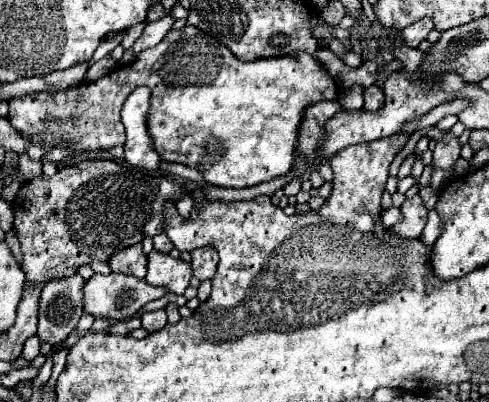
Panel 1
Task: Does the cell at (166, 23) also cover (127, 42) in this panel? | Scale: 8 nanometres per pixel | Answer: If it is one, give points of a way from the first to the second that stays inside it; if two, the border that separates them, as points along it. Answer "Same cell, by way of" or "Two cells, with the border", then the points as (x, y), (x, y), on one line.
Two cells, with the border (128, 53), (132, 46), (134, 46), (134, 42), (144, 32), (146, 23)

